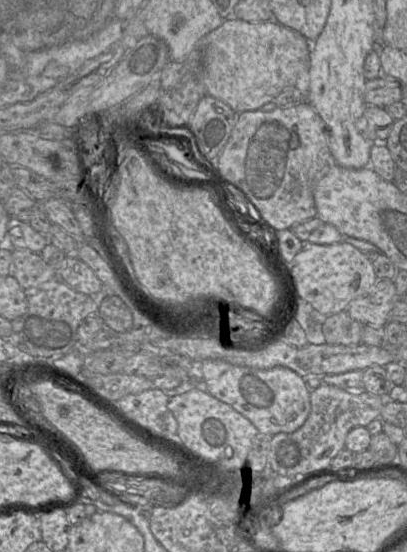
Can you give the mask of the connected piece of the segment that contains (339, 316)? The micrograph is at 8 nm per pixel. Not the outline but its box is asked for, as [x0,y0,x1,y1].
[322,311,363,345]

